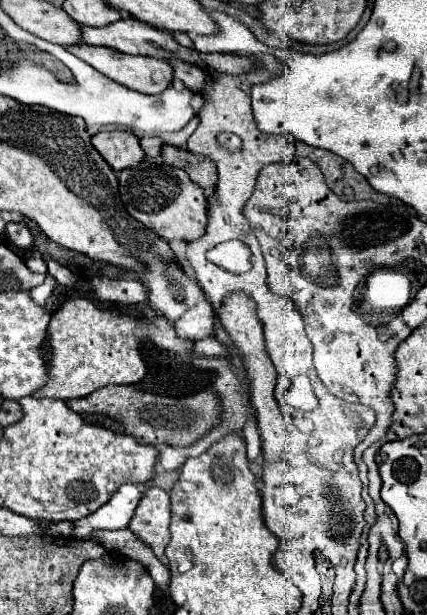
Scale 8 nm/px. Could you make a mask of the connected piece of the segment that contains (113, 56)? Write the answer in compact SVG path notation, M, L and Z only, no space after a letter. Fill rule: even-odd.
M74 45L74 47L66 47L70 53L74 53L76 57L84 59L88 65L92 65L94 69L98 69L100 73L104 73L106 77L110 77L112 81L134 89L138 93L144 95L158 95L162 93L170 83L172 83L172 67L168 65L168 61L156 61L150 57L136 57L136 55L126 55L120 53L116 49L108 49L108 47L92 47L92 45Z

